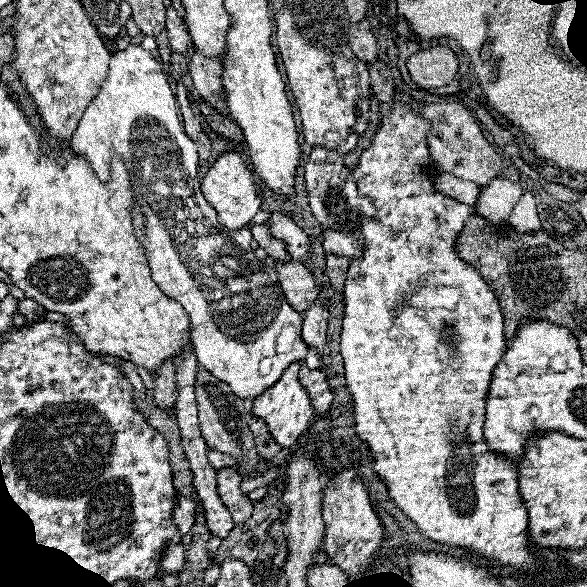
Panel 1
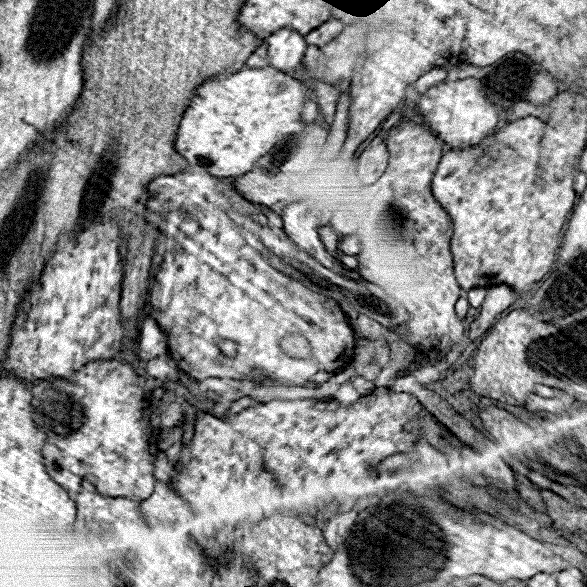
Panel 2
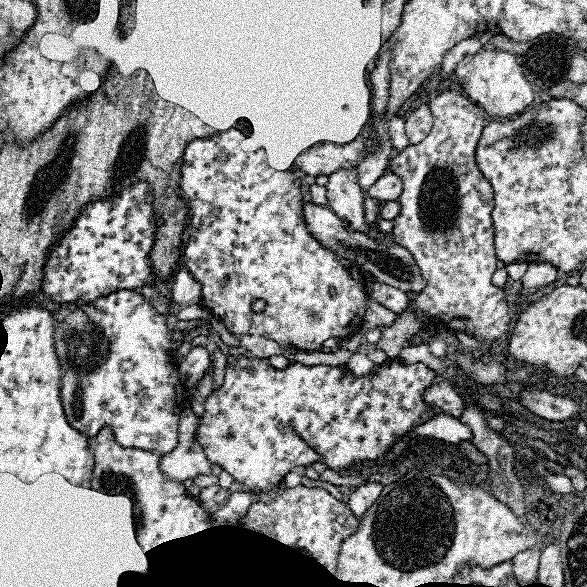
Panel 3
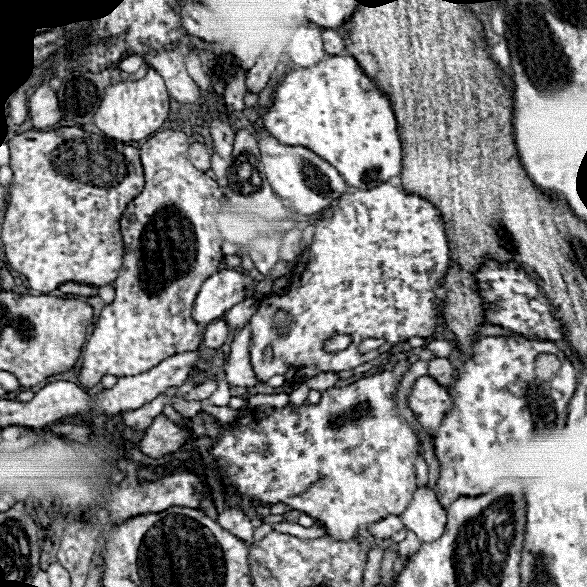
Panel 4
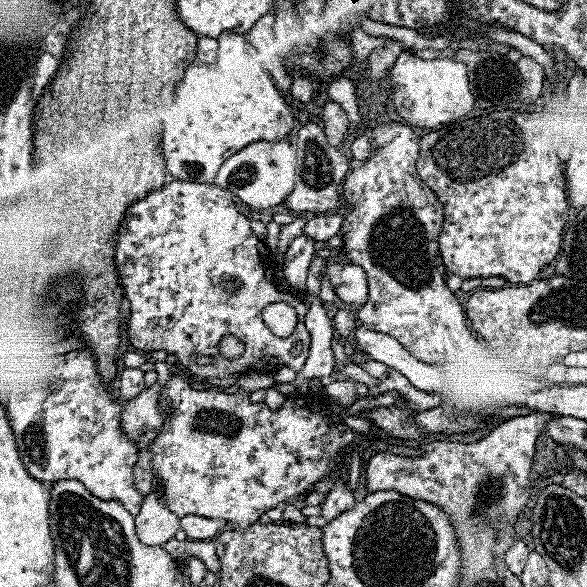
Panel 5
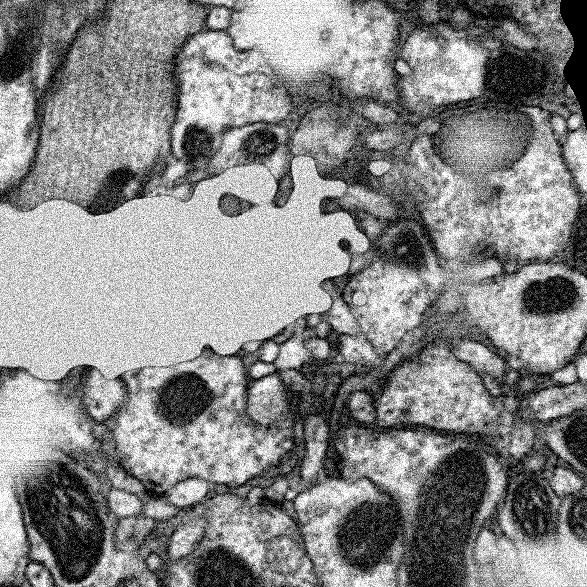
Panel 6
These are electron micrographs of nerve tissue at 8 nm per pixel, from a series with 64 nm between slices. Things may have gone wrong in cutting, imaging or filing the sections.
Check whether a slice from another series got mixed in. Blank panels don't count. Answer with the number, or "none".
1

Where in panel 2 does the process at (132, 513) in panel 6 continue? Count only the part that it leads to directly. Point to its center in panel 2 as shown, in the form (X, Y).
(165, 504)

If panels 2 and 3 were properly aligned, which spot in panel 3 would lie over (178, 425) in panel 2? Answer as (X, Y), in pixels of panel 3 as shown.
(207, 374)

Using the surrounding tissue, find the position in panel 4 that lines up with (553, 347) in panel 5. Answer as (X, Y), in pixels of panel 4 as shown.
(8, 358)

